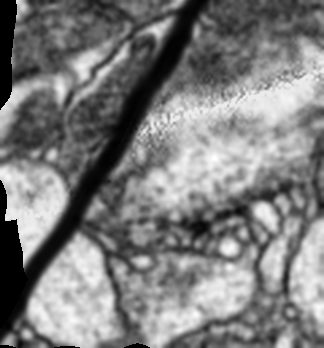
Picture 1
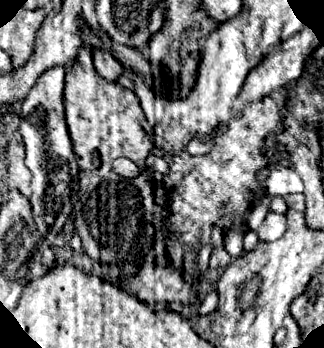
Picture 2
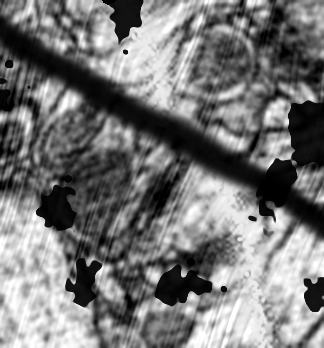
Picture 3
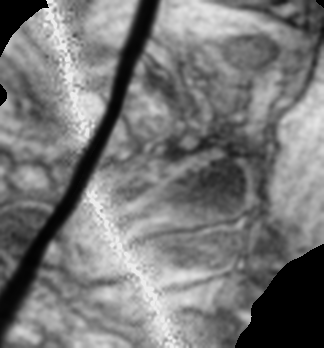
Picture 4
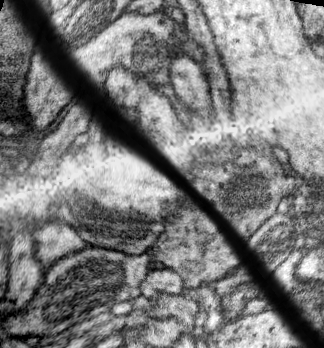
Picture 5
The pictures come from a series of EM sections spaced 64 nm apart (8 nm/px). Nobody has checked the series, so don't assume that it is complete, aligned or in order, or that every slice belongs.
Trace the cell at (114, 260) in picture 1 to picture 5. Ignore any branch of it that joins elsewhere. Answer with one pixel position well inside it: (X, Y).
(143, 40)

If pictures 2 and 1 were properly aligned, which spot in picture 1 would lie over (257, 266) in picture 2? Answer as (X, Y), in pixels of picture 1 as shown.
(197, 267)

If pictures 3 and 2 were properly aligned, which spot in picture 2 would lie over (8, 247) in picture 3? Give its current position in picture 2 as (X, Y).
(83, 330)

